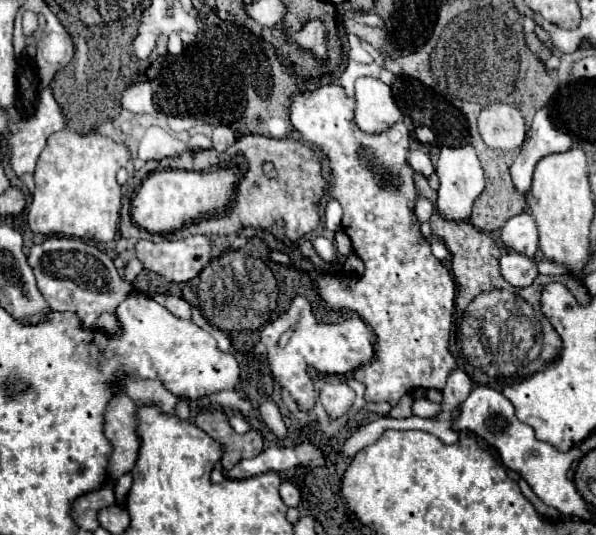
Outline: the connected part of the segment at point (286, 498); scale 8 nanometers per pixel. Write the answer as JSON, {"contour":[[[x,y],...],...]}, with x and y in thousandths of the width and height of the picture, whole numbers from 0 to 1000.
{"contour":[[[475,901],[471,905],[471,931],[475,938],[485,946],[485,950],[498,950],[505,927],[502,927],[502,916],[488,905],[488,901]]]}

